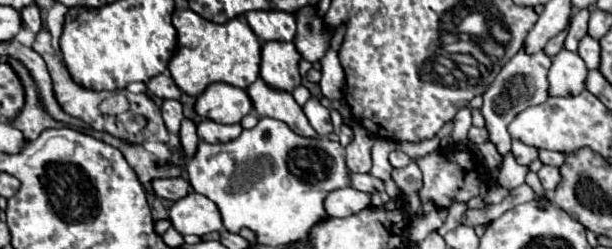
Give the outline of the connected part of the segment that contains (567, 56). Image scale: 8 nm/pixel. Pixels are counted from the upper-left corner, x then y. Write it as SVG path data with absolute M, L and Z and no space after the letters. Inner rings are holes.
M562 49L552 57L552 67L548 73L550 95L554 97L574 97L586 89L586 65L578 53Z

